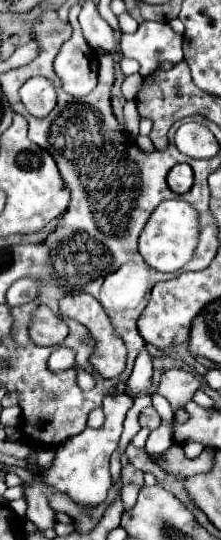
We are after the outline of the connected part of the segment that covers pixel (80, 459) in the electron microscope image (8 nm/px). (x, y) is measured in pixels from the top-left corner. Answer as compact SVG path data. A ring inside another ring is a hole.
M125 393L107 395L102 402L105 425L99 429L85 429L83 433L63 441L57 447L57 457L55 457L53 467L41 473L43 483L55 487L61 493L67 493L79 505L105 501L107 491L111 487L109 459L111 459L111 453L117 449L117 443L119 443L119 437L123 431L123 419L125 419L125 413L131 409L131 405L133 405L133 399Z

